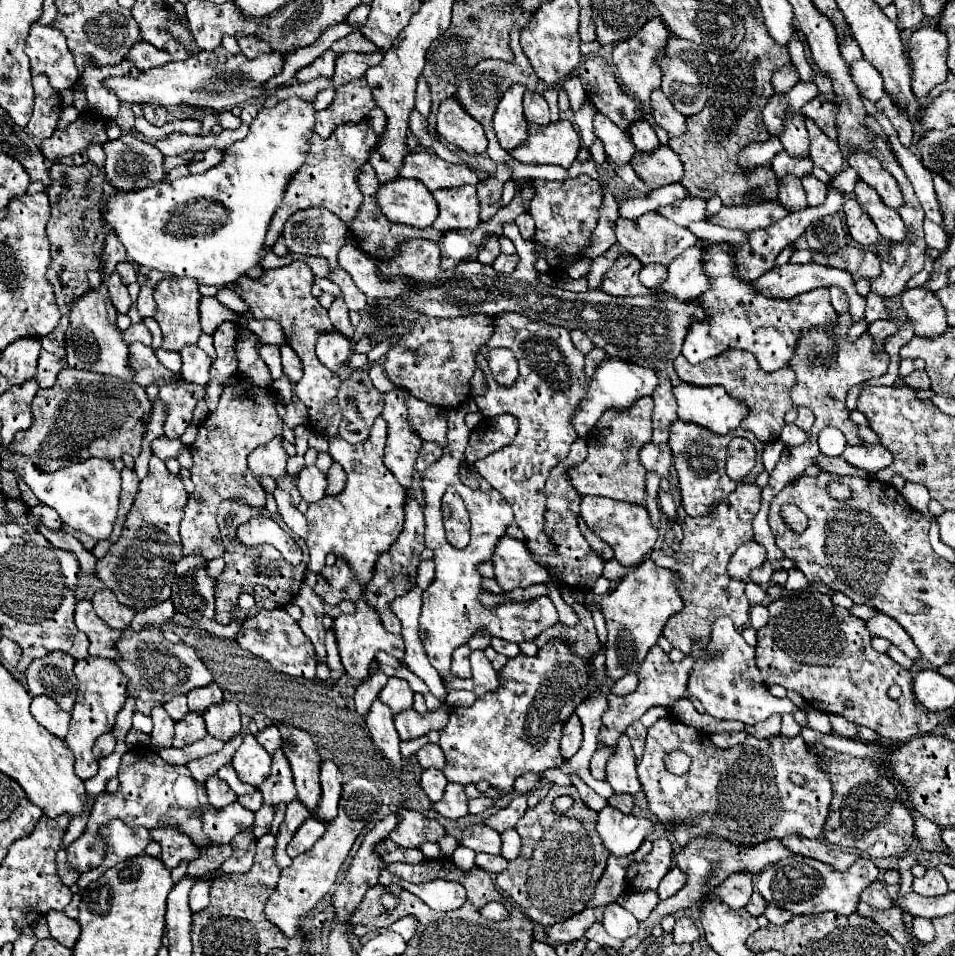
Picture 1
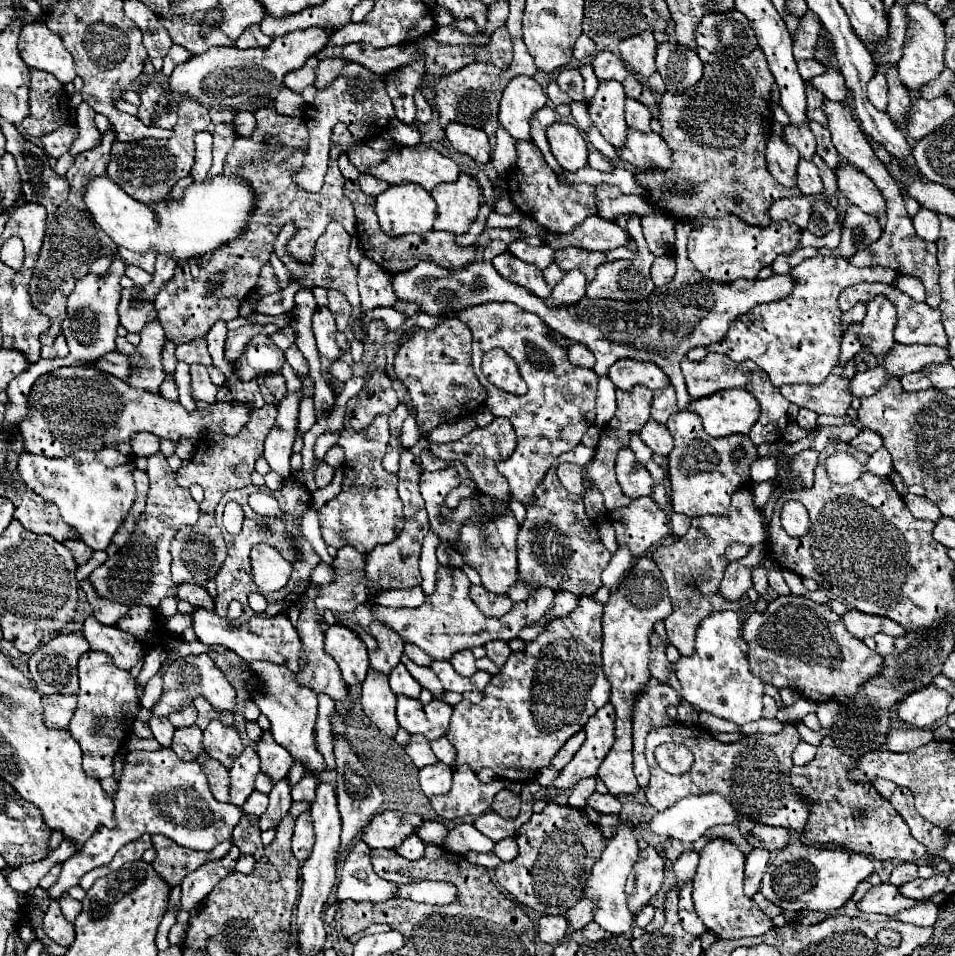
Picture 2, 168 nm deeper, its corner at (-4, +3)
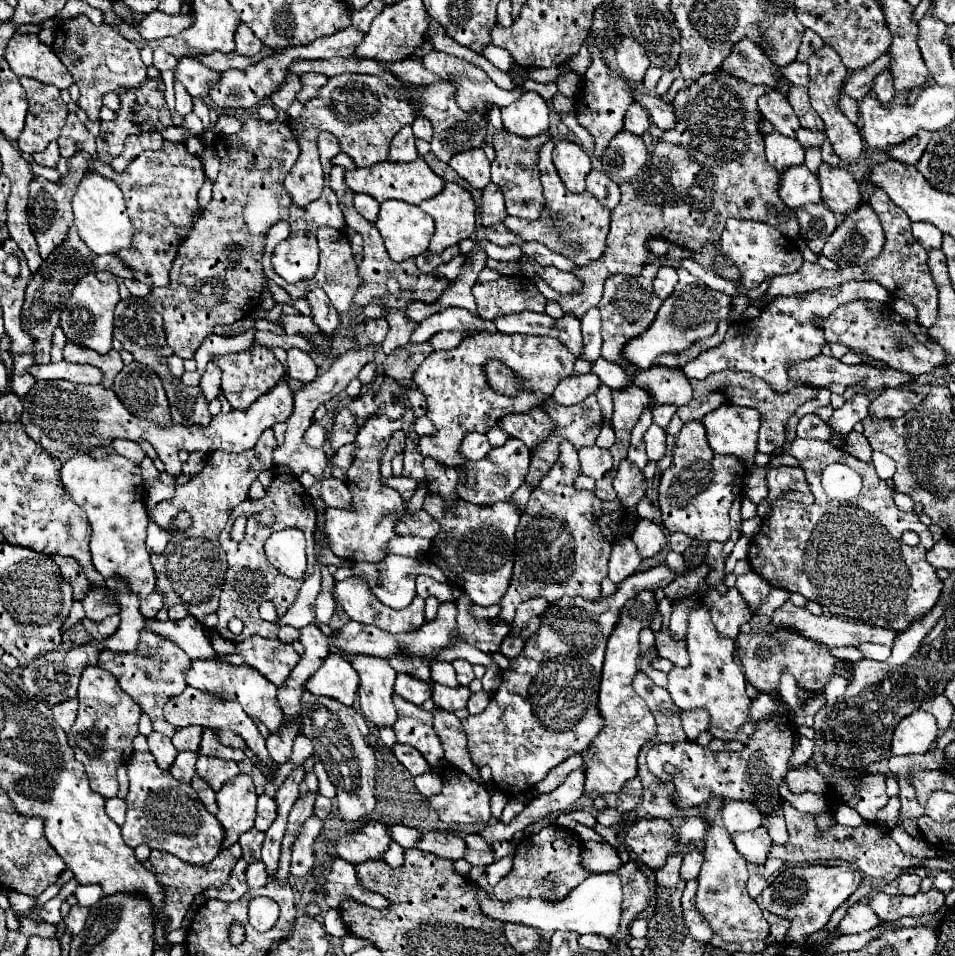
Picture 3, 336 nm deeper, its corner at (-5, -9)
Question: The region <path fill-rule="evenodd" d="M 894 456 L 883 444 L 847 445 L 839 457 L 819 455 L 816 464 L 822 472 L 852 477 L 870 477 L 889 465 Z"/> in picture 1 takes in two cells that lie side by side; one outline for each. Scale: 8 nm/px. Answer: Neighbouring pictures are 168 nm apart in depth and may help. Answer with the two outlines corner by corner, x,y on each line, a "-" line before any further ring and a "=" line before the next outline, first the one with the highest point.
883,444
847,445
840,455
854,467
864,469
873,475
889,465
892,465
894,456
=
819,455
819,458
815,463
821,467
820,469
822,469
822,472
830,472
837,475
862,478
870,477
871,475
864,469
854,467
851,465
851,463
845,461
841,456
828,457
827,455

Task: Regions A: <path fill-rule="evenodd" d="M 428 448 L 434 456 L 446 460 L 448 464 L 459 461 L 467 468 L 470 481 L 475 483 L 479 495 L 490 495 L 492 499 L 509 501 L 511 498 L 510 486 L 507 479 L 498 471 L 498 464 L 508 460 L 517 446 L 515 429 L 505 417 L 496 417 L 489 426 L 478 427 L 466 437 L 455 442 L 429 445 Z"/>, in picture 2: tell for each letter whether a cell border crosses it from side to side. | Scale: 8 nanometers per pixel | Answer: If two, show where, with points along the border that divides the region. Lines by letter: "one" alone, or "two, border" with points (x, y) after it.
A: one

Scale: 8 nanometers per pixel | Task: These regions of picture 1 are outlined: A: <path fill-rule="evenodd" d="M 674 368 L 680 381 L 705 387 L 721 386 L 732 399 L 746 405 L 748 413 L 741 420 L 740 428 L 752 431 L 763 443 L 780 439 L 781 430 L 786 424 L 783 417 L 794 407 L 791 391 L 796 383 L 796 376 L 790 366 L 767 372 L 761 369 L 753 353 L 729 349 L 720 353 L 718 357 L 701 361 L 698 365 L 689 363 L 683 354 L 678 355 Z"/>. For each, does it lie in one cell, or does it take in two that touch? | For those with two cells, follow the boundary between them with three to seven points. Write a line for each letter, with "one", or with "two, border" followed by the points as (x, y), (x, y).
A: one

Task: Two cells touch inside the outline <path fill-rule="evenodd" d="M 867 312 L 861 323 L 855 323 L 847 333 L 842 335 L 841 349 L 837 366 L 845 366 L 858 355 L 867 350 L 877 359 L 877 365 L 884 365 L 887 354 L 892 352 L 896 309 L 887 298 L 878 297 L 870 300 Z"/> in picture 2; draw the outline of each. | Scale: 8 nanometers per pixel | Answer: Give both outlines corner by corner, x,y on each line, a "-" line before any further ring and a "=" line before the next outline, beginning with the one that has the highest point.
878,297
870,300
864,314
856,339
863,350
867,350
877,359
877,365
884,365
887,354
892,352
896,309
887,298
=
855,323
847,333
842,335
841,339
841,349
839,351
839,357
837,361
837,366
845,366
848,362
853,360
855,355
858,355
863,352
860,343
856,339
856,331
860,329
860,323

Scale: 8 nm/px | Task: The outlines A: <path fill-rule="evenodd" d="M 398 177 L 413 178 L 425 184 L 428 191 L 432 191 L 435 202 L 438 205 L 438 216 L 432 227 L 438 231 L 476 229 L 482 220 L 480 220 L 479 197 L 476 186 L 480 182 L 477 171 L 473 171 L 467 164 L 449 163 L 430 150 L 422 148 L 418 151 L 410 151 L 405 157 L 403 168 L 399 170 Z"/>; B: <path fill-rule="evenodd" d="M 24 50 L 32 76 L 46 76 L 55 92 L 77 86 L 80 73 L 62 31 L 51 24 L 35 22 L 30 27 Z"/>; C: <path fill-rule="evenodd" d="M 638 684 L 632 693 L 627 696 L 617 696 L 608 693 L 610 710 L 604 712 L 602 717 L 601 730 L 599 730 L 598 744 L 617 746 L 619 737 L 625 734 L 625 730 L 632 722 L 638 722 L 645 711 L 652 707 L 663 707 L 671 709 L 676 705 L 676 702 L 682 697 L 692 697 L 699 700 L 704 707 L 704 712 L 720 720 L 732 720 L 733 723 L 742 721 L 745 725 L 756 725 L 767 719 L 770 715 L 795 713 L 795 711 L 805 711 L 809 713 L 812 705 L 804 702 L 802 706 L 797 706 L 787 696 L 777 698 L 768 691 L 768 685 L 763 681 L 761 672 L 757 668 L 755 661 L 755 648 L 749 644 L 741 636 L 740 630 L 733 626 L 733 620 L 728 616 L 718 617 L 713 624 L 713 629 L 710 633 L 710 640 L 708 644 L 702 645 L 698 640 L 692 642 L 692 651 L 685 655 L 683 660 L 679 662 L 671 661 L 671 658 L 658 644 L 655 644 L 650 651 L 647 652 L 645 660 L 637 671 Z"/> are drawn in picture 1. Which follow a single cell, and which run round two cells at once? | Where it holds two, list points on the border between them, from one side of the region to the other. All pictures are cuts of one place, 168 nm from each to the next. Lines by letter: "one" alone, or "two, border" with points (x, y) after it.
A: two, border (475, 186), (467, 183), (461, 186), (439, 188), (432, 192)
B: one
C: two, border (708, 644), (711, 655), (697, 663), (688, 676), (686, 690), (689, 696)

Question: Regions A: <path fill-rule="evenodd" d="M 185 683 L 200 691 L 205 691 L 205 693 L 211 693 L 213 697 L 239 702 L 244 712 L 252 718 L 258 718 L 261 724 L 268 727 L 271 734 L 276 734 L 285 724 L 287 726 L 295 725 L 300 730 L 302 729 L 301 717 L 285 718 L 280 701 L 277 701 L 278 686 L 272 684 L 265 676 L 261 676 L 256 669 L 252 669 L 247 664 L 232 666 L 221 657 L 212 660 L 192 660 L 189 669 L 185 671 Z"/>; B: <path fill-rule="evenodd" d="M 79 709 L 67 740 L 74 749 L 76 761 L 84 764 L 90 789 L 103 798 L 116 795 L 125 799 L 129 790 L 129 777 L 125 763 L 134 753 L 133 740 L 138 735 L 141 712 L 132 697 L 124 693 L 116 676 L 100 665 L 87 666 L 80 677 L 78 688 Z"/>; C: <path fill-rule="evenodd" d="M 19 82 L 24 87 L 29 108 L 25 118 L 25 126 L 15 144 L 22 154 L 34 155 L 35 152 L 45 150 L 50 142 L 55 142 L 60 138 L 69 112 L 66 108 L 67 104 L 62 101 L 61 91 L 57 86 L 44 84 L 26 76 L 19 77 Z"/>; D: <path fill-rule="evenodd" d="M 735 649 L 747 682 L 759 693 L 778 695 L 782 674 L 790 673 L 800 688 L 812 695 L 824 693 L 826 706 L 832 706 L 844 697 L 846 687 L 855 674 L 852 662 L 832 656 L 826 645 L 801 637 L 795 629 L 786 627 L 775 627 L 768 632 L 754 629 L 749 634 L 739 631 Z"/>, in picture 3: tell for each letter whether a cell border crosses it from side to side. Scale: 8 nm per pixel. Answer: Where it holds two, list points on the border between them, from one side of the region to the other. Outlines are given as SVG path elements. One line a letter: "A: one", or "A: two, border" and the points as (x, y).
A: one
B: two, border (124, 765), (121, 764), (116, 770), (117, 794)
C: one
D: two, border (848, 681), (839, 675), (833, 676), (825, 684), (824, 692)

